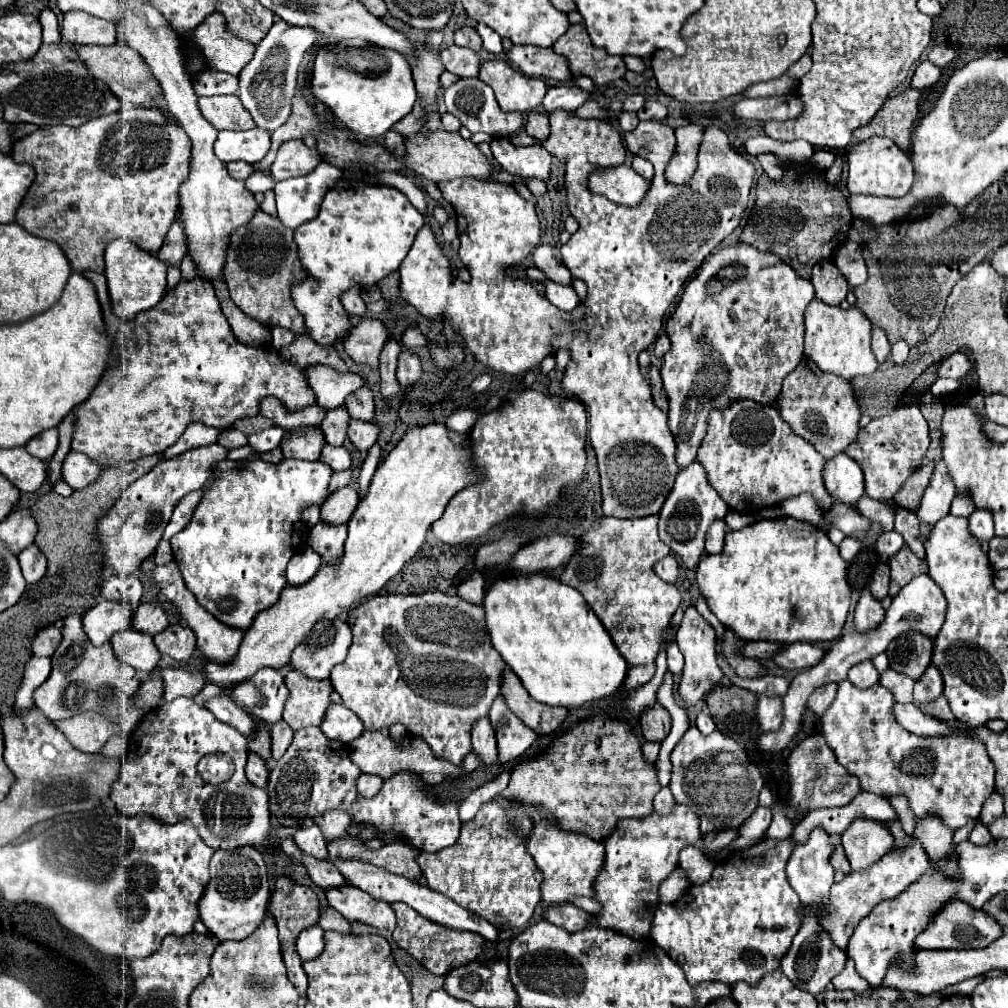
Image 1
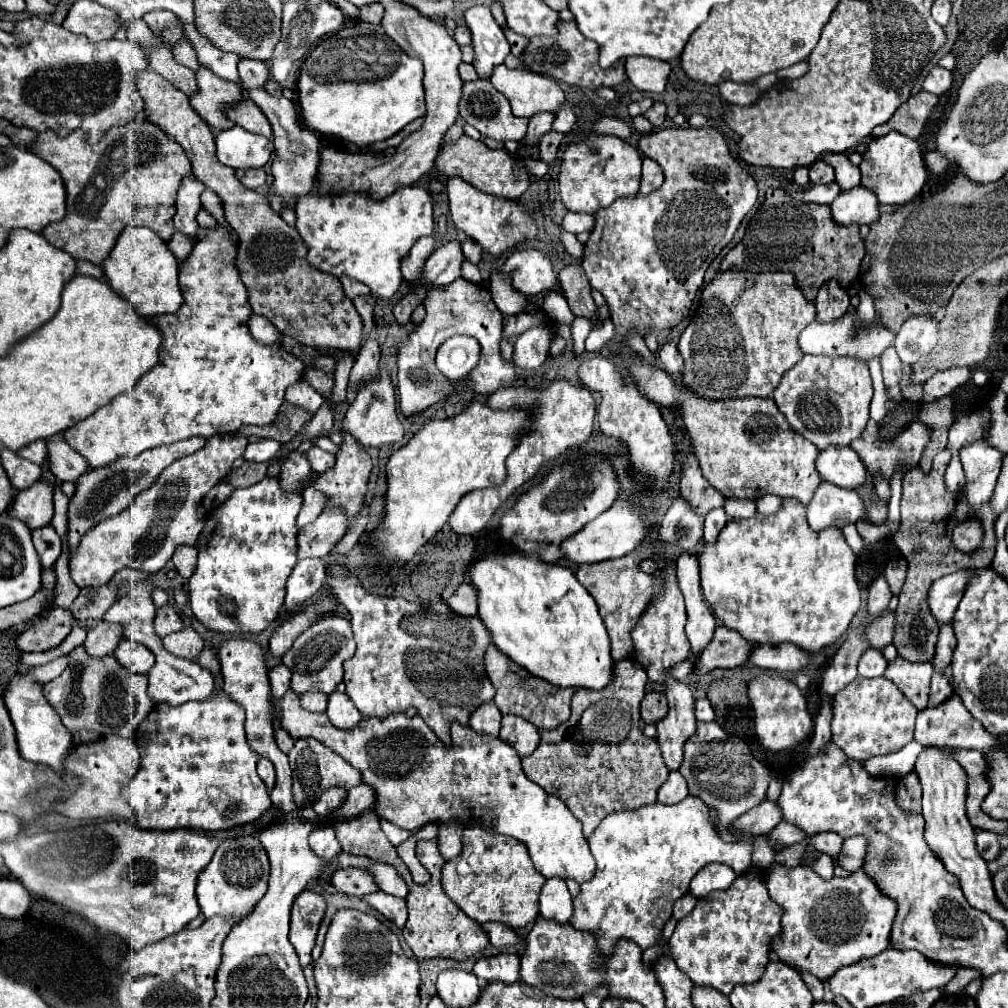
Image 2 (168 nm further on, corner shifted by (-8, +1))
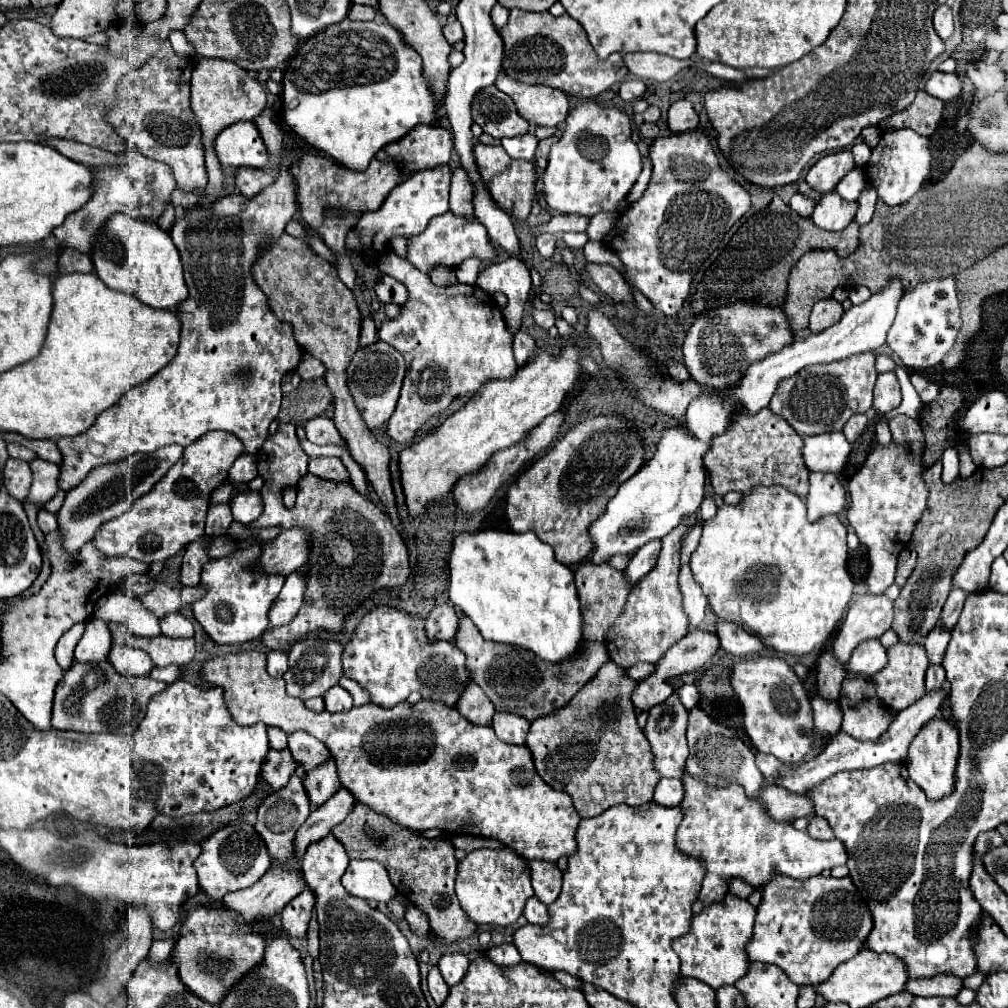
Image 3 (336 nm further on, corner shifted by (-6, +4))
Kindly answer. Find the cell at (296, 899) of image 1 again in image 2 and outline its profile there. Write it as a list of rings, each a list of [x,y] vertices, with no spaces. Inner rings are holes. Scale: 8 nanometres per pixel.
[[[302,891],[294,899],[290,919],[290,943],[294,945],[302,967],[308,967],[312,963],[310,951],[316,943],[316,933],[324,913],[326,913],[326,901],[316,891]]]

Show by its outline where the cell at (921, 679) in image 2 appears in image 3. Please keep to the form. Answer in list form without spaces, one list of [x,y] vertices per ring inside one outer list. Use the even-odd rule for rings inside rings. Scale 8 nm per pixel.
[[[898,642],[898,644],[890,646],[888,648],[888,664],[884,666],[884,670],[874,674],[874,686],[876,686],[878,698],[886,706],[892,706],[896,712],[900,712],[906,706],[918,702],[918,698],[922,698],[922,694],[926,692],[924,674],[926,674],[928,664],[930,662],[928,662],[928,656],[926,656],[926,650],[924,650],[922,644]]]

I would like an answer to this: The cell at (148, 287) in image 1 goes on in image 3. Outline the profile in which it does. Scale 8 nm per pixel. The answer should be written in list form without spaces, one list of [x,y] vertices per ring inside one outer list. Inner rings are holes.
[[[122,212],[112,214],[92,240],[90,258],[98,278],[114,290],[130,292],[140,302],[156,310],[172,310],[188,298],[188,288],[182,276],[180,254],[168,236],[156,222],[134,220]]]

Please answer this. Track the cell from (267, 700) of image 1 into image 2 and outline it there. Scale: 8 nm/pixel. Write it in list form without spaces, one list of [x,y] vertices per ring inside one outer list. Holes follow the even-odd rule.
[[[276,665],[274,669],[270,669],[268,673],[270,679],[270,691],[274,699],[282,699],[286,695],[286,691],[290,689],[290,671],[286,665]]]

